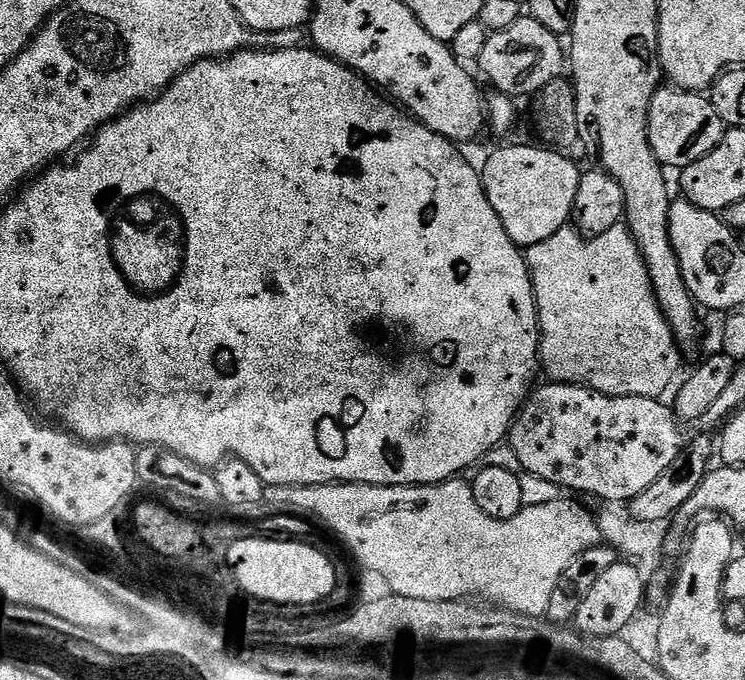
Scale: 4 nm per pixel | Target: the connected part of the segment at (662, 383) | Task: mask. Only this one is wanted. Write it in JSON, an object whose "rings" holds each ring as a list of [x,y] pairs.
{"rings":[[[565,226],[558,234],[550,234],[546,242],[527,249],[526,259],[540,326],[538,360],[549,381],[582,384],[607,396],[642,398],[663,397],[663,392],[677,383],[682,348],[656,301],[648,267],[627,227],[617,226],[606,230],[606,234],[587,237],[580,235],[575,227]]]}

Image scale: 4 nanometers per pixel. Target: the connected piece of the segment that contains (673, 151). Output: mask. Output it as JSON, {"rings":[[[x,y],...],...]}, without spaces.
{"rings":[[[661,86],[650,102],[650,146],[665,169],[679,170],[690,166],[690,162],[698,162],[698,158],[710,154],[710,150],[720,144],[725,131],[725,122],[707,95],[686,92],[675,86]]]}

